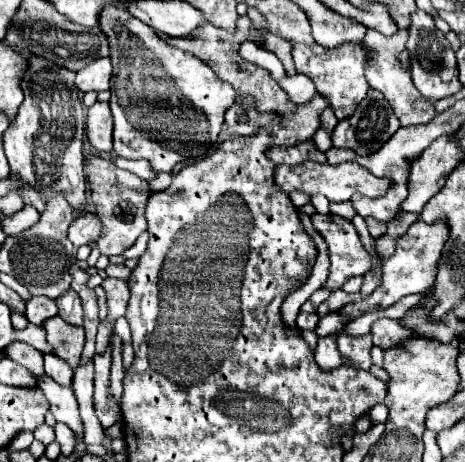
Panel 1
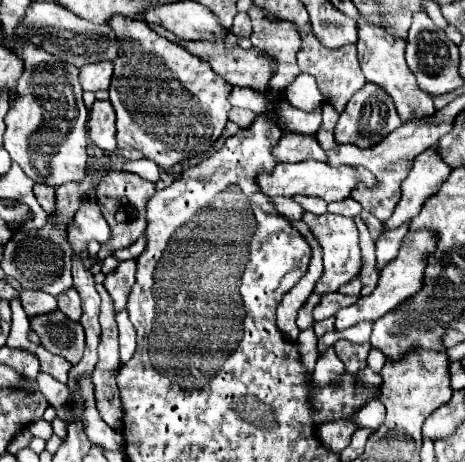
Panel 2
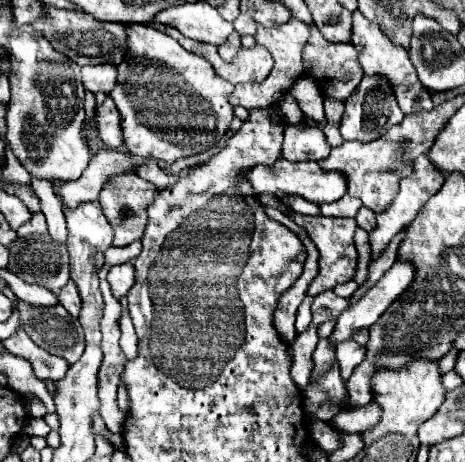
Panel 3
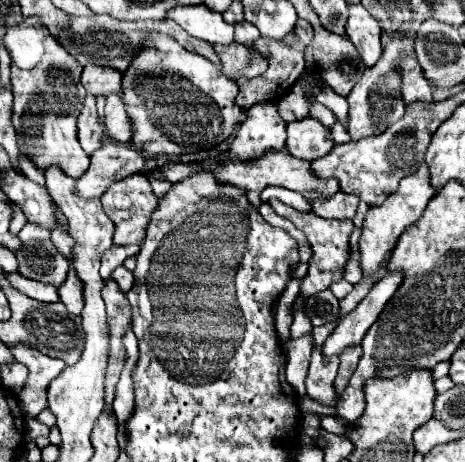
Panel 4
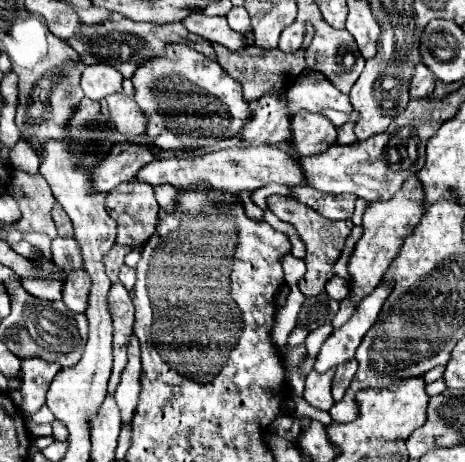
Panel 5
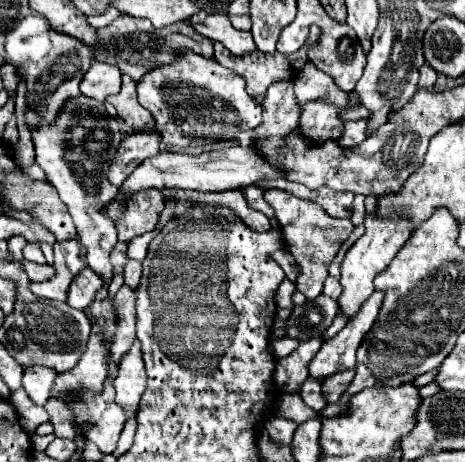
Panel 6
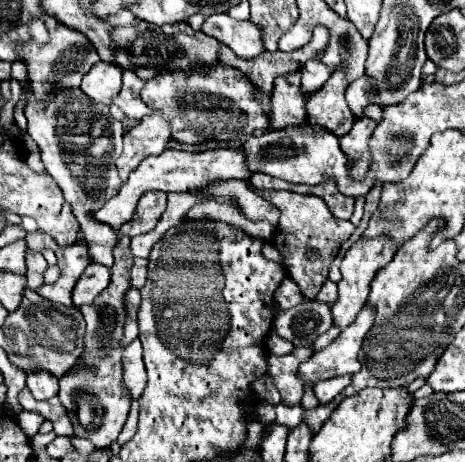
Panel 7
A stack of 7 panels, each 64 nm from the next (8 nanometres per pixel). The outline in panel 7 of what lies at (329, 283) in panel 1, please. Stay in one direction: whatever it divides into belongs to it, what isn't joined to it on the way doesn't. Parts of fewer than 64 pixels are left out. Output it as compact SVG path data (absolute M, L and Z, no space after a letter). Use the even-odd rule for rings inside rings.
M246 180L246 184L258 196L262 196L264 200L268 200L274 206L280 208L282 216L280 216L278 228L274 232L272 244L280 252L282 266L286 268L286 272L290 274L290 278L300 286L302 294L306 298L314 300L316 294L320 292L322 284L328 278L328 268L330 268L332 260L336 258L336 252L338 252L340 244L344 244L350 238L350 234L354 232L352 222L350 220L338 220L336 216L332 216L332 212L328 210L326 202L320 196L314 196L314 194L296 194L296 192L286 192L286 190L260 190L250 180ZM306 248L320 250L320 260L308 262L306 260Z

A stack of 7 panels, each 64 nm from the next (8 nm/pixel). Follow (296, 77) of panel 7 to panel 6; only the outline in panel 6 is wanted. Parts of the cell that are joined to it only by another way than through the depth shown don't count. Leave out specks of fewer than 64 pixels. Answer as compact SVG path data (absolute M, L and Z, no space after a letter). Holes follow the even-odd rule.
M294 80L274 82L262 100L262 108L264 120L260 128L256 128L256 138L286 136L296 130L302 108L294 96Z

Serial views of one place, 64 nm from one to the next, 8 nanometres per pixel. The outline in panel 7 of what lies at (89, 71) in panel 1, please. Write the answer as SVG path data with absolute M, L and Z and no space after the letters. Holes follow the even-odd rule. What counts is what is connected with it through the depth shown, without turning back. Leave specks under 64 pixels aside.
M98 62L82 78L80 88L86 92L86 96L90 100L110 106L122 88L122 68L118 68L114 64Z

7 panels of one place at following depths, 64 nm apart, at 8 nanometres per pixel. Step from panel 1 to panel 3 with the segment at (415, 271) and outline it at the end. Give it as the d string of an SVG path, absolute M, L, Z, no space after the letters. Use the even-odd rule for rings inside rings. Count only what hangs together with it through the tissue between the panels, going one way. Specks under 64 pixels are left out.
M394 262L394 266L378 280L370 292L366 292L358 304L346 308L338 322L334 332L330 334L330 344L338 346L344 340L352 340L352 336L364 328L370 328L380 314L408 288L412 282L412 264L404 262Z

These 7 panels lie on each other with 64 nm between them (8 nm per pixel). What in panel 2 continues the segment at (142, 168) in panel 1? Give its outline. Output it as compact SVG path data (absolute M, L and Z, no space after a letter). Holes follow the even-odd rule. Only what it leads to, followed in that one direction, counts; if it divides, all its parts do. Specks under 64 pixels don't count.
M148 159L124 162L124 170L130 170L130 172L134 172L134 174L138 174L150 182L158 182L161 179L159 167L155 162Z

